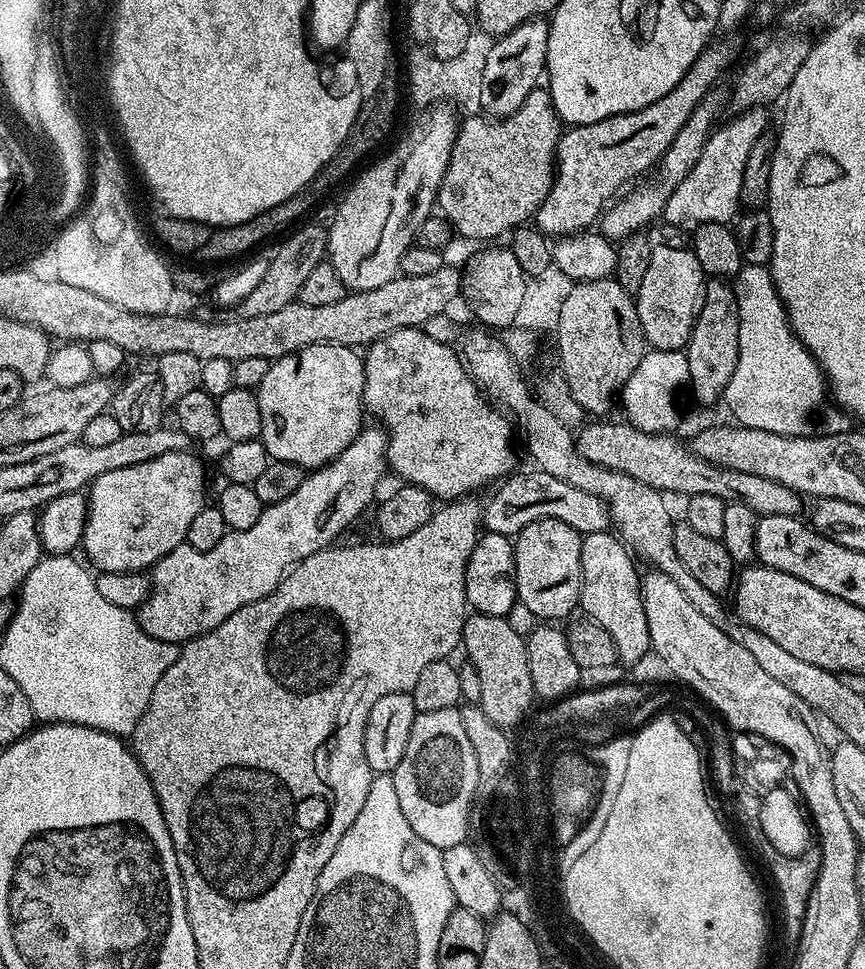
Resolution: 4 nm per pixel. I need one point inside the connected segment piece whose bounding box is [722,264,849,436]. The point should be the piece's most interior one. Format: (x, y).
(777, 385)

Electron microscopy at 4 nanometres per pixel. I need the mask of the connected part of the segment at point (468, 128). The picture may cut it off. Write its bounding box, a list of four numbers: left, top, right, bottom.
[436,86,562,242]

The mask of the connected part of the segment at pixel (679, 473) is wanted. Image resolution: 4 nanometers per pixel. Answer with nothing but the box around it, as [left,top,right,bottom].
[576,423,802,517]

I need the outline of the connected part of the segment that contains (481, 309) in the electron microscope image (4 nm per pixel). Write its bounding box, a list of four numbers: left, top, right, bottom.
[462,246,527,330]

